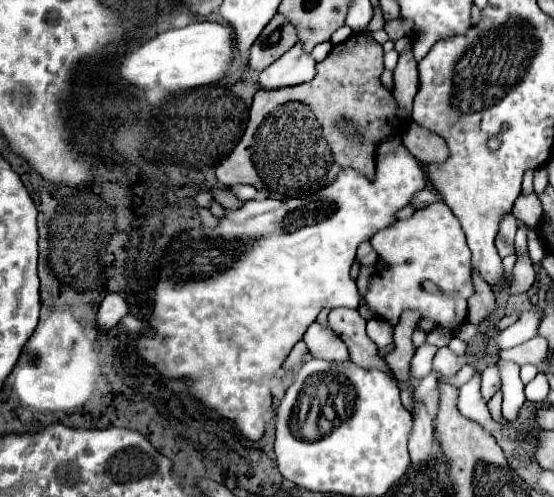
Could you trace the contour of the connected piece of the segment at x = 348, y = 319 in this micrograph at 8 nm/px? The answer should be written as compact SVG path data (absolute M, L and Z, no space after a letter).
M348 307L332 309L328 315L328 323L348 345L350 359L356 365L360 365L364 369L378 369L396 381L394 371L388 367L388 363L380 355L376 343L366 333L368 321L356 309L348 309Z

